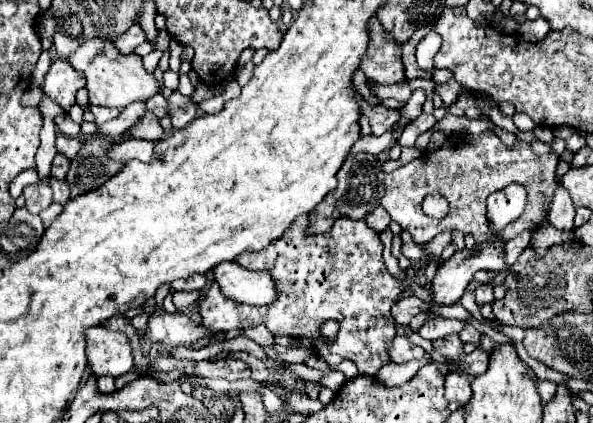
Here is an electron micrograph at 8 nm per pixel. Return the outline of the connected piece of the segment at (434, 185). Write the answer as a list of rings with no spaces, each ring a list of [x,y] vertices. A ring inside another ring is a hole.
[[[482,132],[478,136],[452,134],[438,150],[424,152],[420,158],[384,173],[385,194],[380,206],[388,210],[394,222],[412,234],[416,244],[426,244],[444,230],[460,230],[464,236],[470,234],[478,244],[482,244],[496,240],[496,234],[488,228],[486,198],[508,184],[520,184],[528,192],[528,202],[522,216],[514,220],[508,230],[502,230],[502,242],[508,242],[526,230],[540,228],[540,224],[548,220],[548,210],[558,186],[558,160],[560,156],[552,150],[544,156],[534,154],[528,142],[516,142],[508,148],[494,132]],[[430,192],[440,192],[448,200],[450,212],[444,220],[424,216],[422,200]]]

